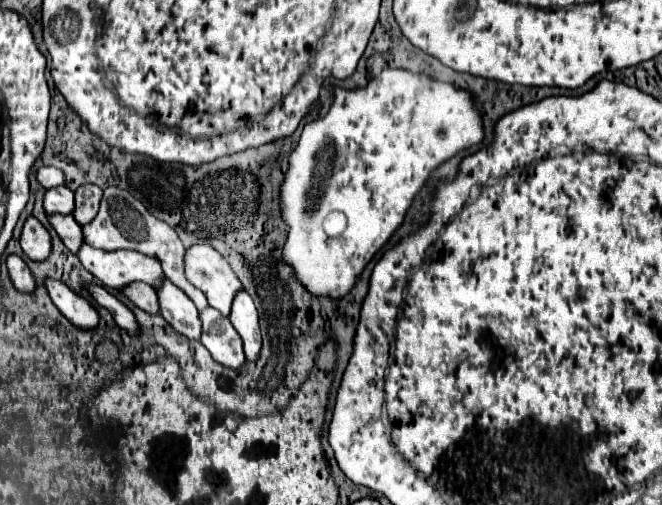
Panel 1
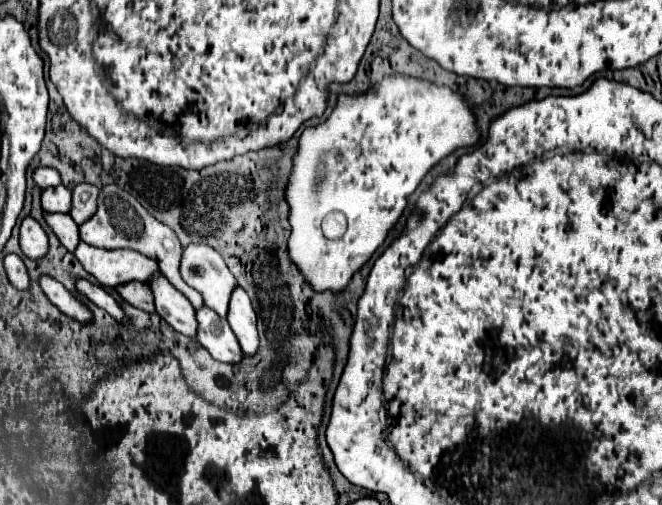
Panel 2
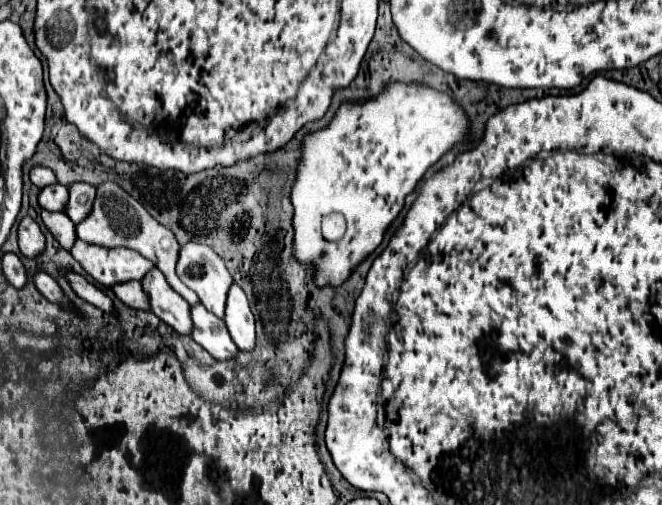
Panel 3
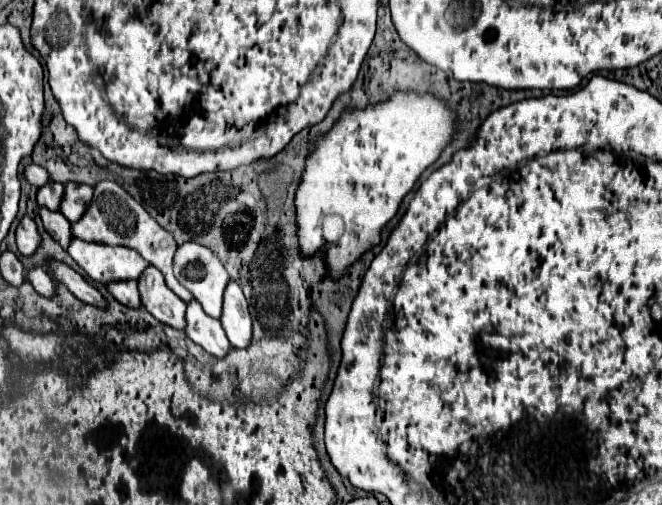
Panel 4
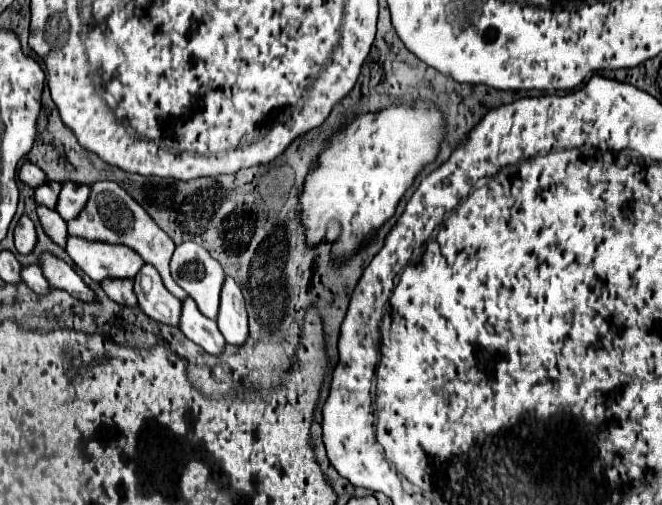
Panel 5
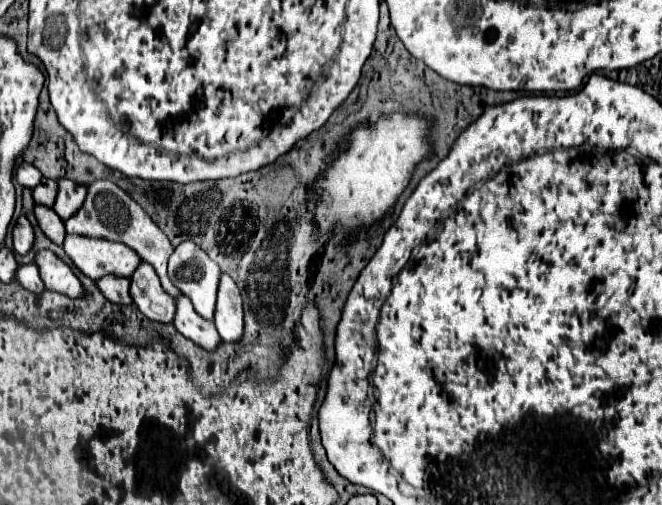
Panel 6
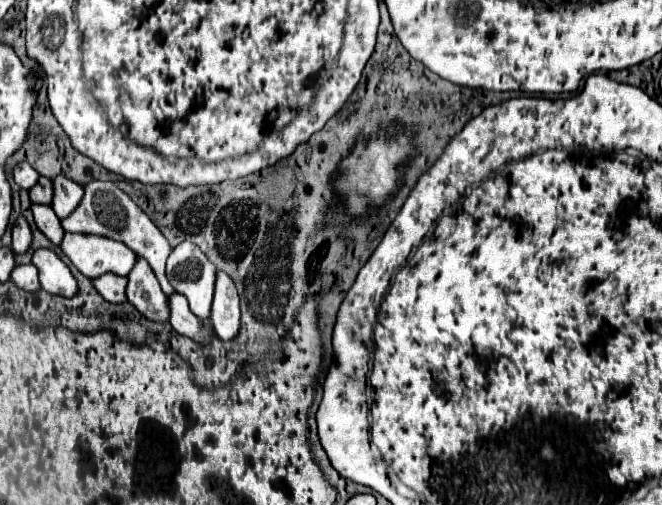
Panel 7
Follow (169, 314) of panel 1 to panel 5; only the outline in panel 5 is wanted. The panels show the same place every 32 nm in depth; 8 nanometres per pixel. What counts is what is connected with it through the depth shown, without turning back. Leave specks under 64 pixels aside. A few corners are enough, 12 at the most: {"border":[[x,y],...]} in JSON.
{"border":[[154,266],[134,276],[138,308],[162,324],[178,324],[180,300]]}

